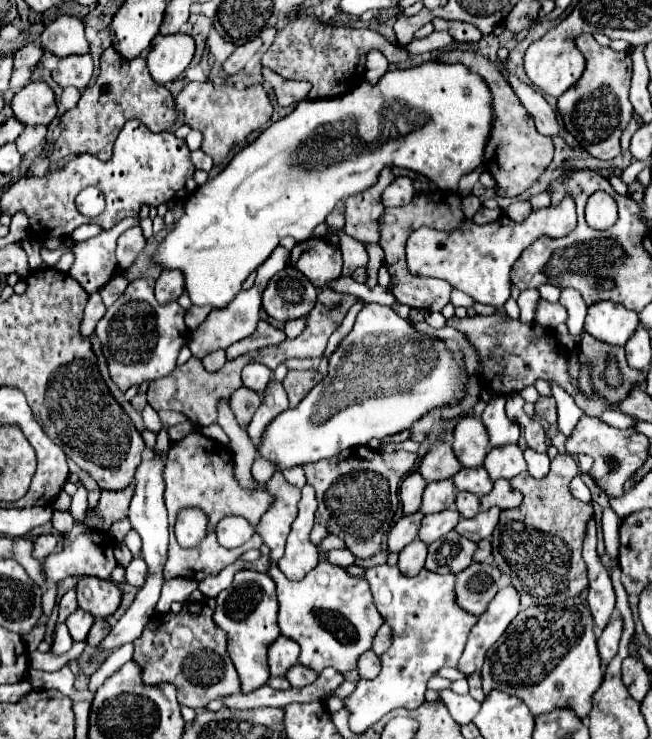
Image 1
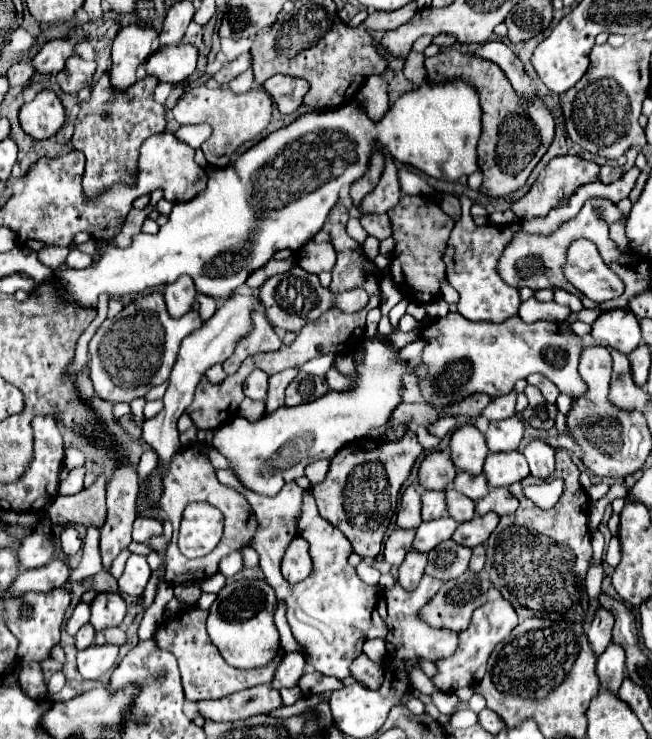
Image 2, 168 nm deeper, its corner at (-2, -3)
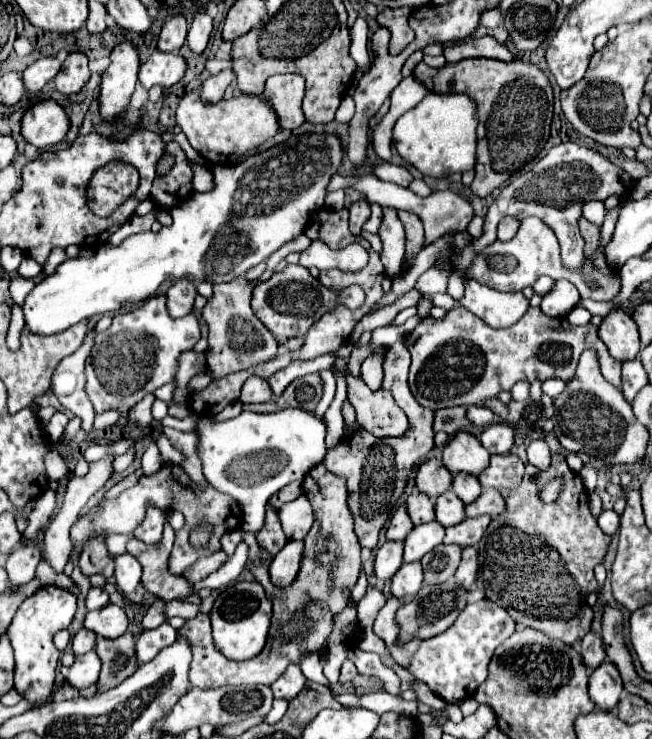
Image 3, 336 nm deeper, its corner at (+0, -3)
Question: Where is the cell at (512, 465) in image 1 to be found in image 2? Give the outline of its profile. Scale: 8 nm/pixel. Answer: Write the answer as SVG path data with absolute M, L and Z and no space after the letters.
M499 452L489 454L483 468L489 486L511 486L521 478L529 476L529 466L521 452Z

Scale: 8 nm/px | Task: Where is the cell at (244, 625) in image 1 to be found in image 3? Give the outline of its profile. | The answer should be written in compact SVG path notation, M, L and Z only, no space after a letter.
M237 582L235 586L223 590L211 610L213 640L215 646L231 660L247 660L259 654L265 646L269 624L271 624L271 600L257 582Z

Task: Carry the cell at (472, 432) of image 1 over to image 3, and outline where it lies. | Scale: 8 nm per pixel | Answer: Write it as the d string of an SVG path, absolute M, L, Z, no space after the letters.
M457 432L443 448L443 464L453 474L467 472L479 476L481 470L487 468L489 456L491 454L469 432Z

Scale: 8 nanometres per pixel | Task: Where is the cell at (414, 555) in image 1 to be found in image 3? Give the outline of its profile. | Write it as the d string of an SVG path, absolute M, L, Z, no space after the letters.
M419 562L413 564L403 564L397 574L391 578L391 594L399 600L411 598L419 592L423 584L423 570Z

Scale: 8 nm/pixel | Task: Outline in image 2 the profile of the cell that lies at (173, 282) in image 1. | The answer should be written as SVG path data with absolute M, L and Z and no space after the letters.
M181 276L173 284L167 284L163 294L165 294L165 304L167 304L169 314L173 318L181 318L195 300L193 280L189 276Z

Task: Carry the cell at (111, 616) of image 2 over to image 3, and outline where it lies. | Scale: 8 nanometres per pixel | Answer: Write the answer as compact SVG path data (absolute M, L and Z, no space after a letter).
M111 602L99 610L87 612L87 618L85 618L85 628L93 630L103 638L119 638L127 630L127 626L129 626L129 620L125 610Z

